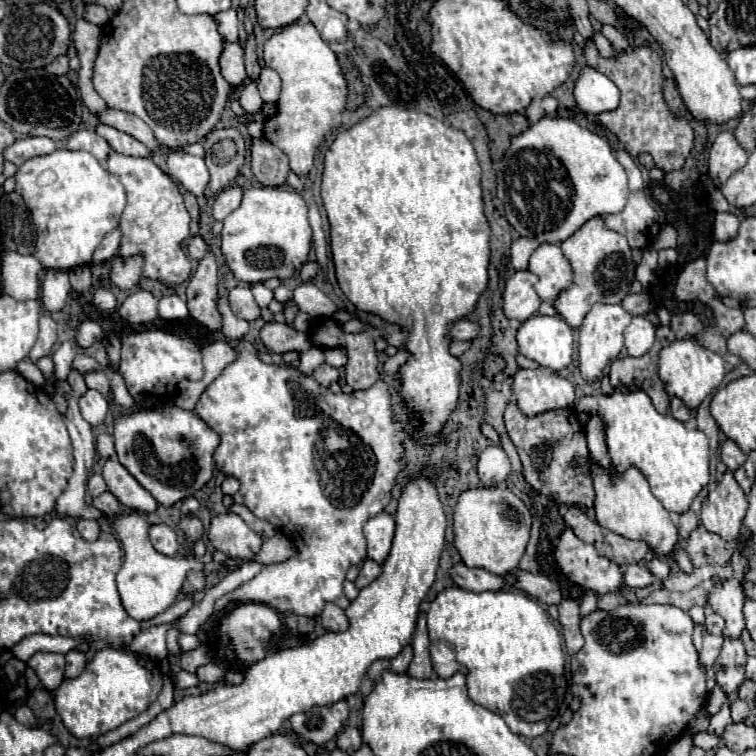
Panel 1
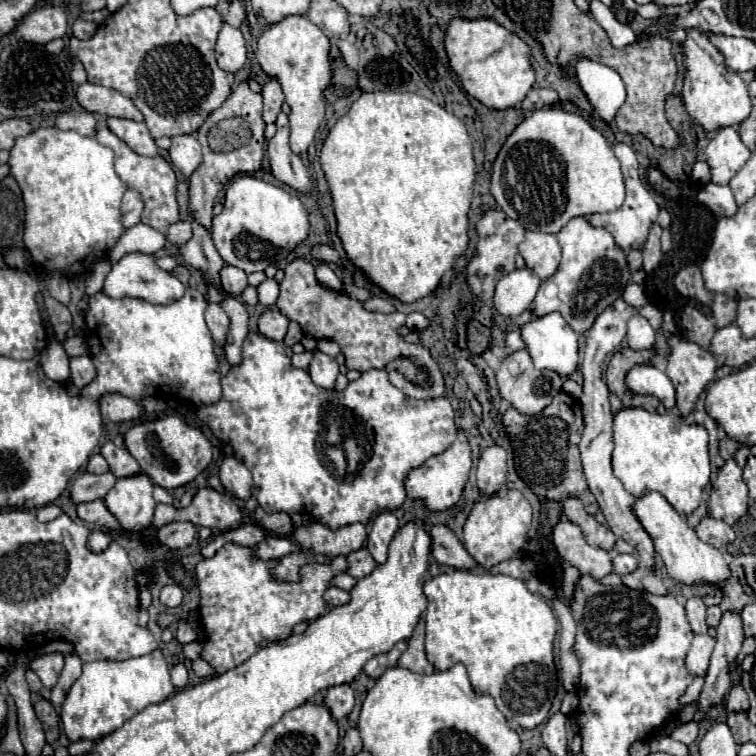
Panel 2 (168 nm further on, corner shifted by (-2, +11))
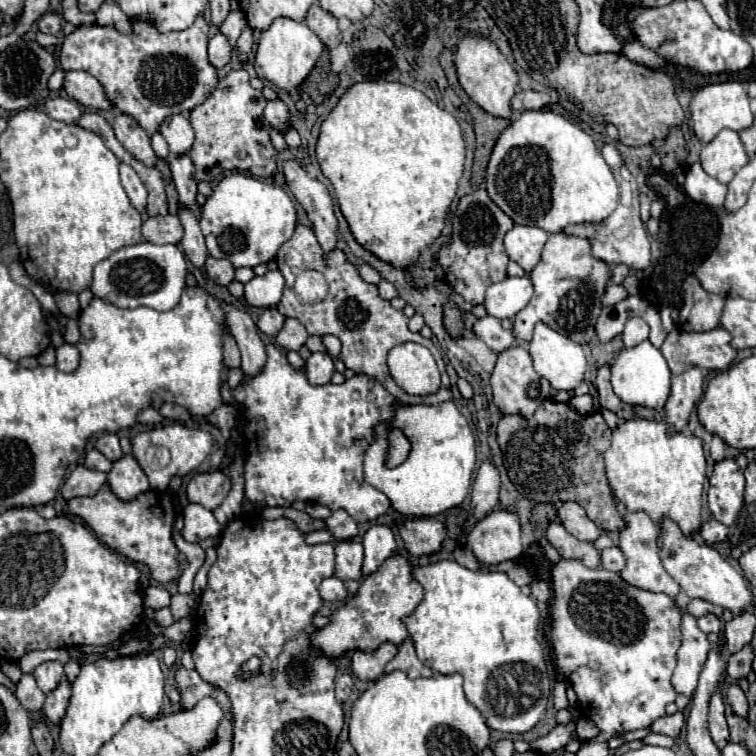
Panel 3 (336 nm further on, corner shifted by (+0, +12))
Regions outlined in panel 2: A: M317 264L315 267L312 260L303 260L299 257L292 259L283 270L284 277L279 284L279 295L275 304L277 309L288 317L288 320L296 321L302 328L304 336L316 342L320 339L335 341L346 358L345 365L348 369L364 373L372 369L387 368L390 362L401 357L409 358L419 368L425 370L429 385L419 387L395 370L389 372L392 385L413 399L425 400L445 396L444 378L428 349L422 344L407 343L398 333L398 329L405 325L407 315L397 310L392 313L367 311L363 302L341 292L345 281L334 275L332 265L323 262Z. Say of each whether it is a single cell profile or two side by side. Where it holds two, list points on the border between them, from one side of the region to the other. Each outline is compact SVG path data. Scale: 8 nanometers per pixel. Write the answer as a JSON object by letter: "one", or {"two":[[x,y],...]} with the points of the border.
{"A":{"two":[[315,267],[315,277],[327,288],[340,292]]}}

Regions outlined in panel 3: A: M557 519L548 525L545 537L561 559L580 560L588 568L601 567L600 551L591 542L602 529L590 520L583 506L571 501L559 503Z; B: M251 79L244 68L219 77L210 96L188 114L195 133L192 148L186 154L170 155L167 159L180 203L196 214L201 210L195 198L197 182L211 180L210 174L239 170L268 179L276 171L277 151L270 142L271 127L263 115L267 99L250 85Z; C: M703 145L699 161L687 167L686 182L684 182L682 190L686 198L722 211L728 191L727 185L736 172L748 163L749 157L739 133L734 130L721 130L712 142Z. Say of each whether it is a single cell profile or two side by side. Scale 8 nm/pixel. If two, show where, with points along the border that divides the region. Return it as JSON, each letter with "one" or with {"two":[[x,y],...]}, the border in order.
{"A":{"two":[[558,519],[573,535],[590,543]]},"B":{"two":[[188,153],[194,166],[194,178],[198,181]]},"C":{"two":[[699,160],[702,167],[710,175],[727,184]]}}

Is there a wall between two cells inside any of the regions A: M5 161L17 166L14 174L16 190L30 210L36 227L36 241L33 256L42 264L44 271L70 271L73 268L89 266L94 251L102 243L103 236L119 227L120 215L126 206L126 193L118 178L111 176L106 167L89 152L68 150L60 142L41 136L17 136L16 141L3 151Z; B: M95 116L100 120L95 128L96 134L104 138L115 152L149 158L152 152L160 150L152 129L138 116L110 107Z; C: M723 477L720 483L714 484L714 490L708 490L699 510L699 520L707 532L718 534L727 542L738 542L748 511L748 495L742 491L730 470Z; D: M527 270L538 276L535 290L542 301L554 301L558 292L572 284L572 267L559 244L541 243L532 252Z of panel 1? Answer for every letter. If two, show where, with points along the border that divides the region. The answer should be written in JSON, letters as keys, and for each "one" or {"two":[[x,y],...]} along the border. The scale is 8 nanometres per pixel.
{"A":{"two":[[61,145],[50,153],[29,157],[17,167]]},"B":{"two":[[100,123],[111,125],[129,133],[141,141],[151,152]]},"C":"one","D":"one"}

